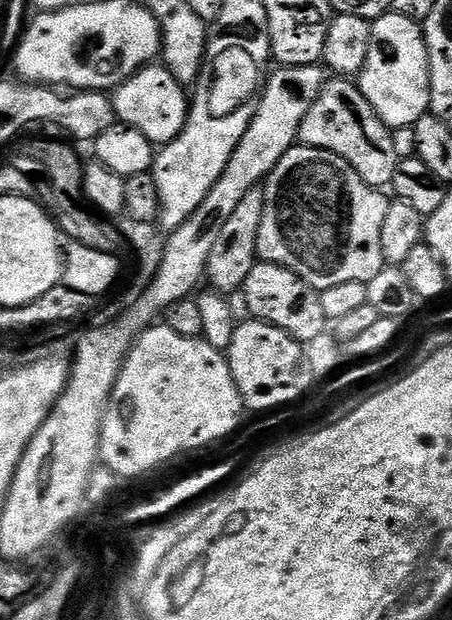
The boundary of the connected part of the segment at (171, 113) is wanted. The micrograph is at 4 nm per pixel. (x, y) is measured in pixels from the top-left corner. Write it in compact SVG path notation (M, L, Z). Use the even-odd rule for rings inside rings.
M147 66L119 85L112 96L114 115L127 128L135 128L155 146L171 144L186 127L188 96L165 67Z

